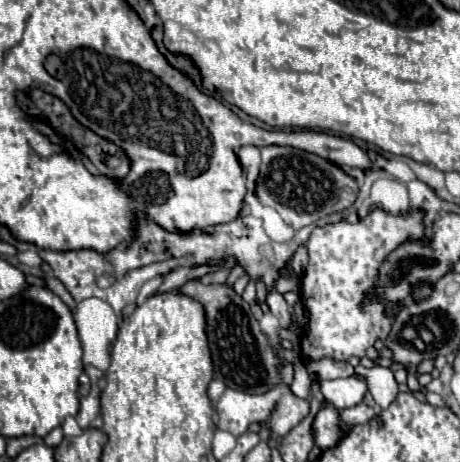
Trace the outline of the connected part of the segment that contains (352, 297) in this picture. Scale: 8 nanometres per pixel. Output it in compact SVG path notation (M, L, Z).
M378 208L356 224L344 220L340 224L314 228L308 242L310 262L302 278L302 296L308 296L304 298L304 306L310 316L308 328L302 336L302 358L362 358L366 348L370 348L378 338L384 340L388 336L394 318L388 318L384 314L386 304L370 302L362 306L364 294L374 290L378 268L388 252L392 252L406 240L418 240L420 236L424 236L422 216L422 212L392 216L390 212Z

